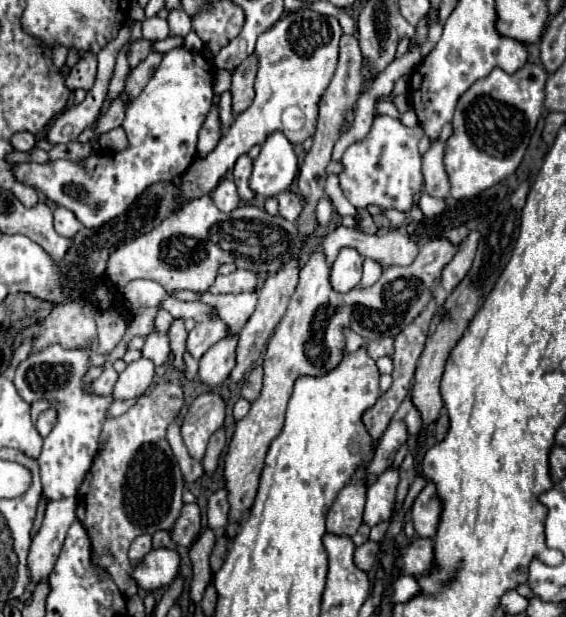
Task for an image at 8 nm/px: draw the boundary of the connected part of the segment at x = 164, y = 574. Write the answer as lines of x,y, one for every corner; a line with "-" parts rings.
152,549
140,565
134,567
132,577
142,589
166,587
174,581
180,567
180,553
176,549

